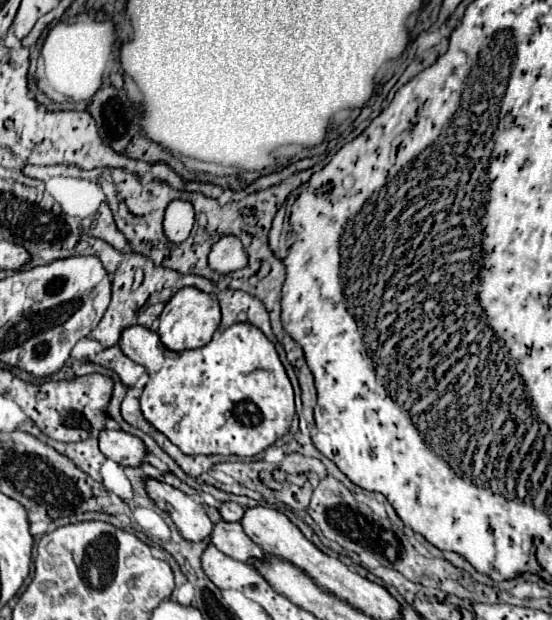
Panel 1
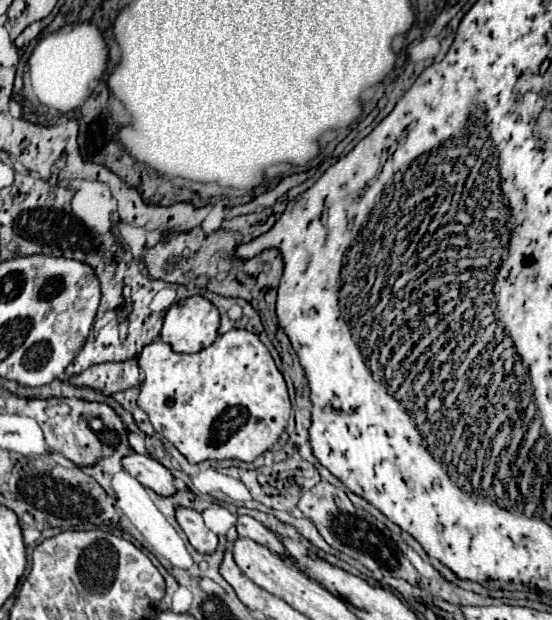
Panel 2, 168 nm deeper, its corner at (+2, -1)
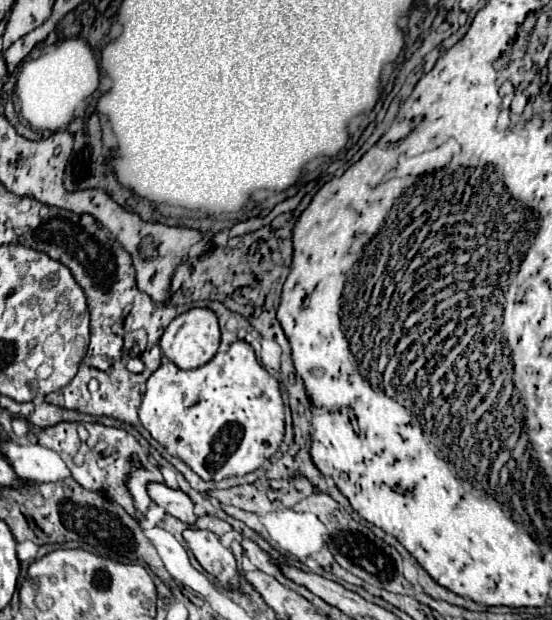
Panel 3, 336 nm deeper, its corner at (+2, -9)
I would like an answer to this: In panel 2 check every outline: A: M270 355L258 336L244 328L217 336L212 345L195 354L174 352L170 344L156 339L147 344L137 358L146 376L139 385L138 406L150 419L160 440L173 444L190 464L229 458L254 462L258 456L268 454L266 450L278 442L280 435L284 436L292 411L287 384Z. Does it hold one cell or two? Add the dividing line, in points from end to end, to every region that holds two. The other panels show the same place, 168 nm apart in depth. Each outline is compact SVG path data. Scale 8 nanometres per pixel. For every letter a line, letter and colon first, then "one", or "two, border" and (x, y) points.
A: one

